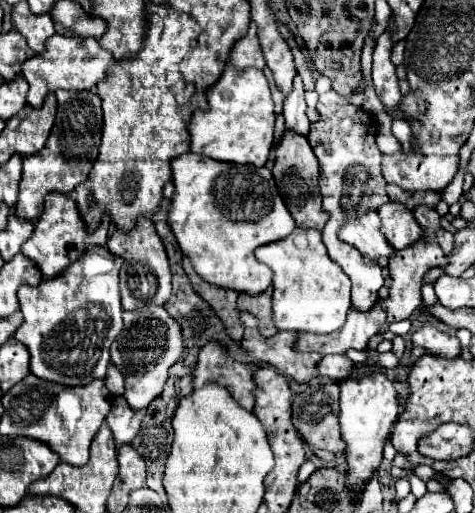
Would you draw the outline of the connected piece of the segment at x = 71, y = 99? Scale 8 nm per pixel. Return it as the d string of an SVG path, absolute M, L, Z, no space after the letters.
M58 91L56 97L58 97L56 123L50 131L48 143L42 147L42 151L26 157L22 167L16 217L22 217L30 223L36 223L36 219L42 215L46 195L50 193L70 195L76 189L76 185L86 181L100 147L102 107L98 95L92 91Z

